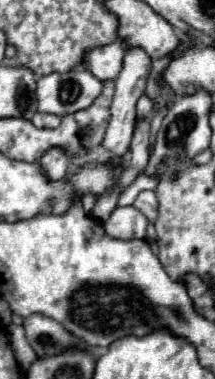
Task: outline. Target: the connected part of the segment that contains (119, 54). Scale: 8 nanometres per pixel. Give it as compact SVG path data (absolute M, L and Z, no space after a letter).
M116 40L108 46L102 48L94 48L86 54L86 66L88 70L102 80L112 80L118 76L118 72L122 70L122 60L124 60L126 48L122 40Z

